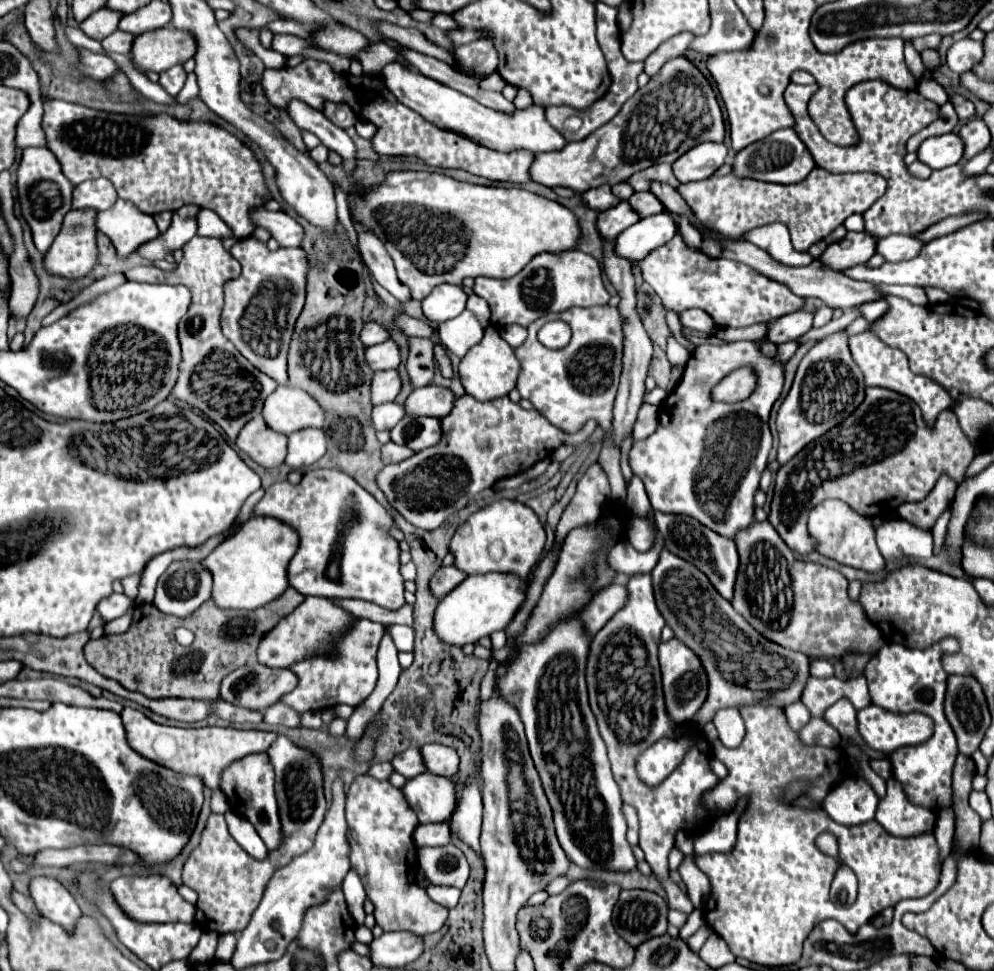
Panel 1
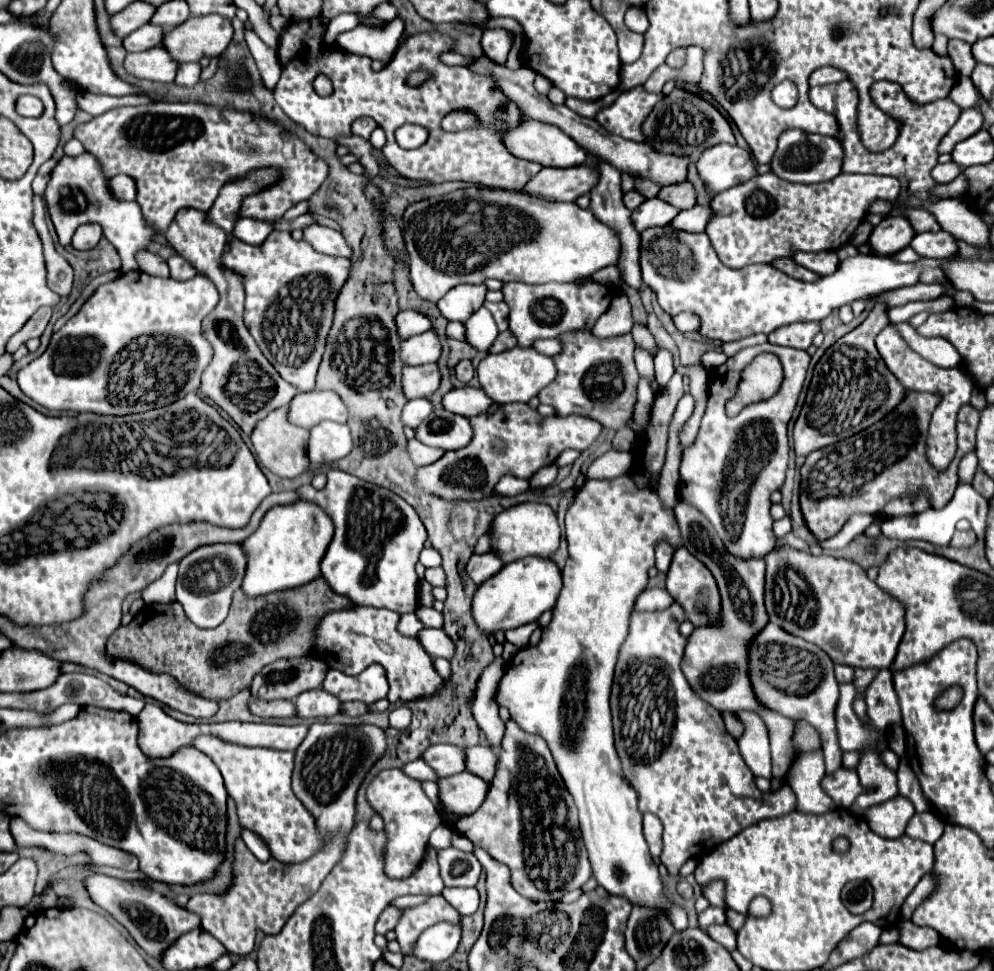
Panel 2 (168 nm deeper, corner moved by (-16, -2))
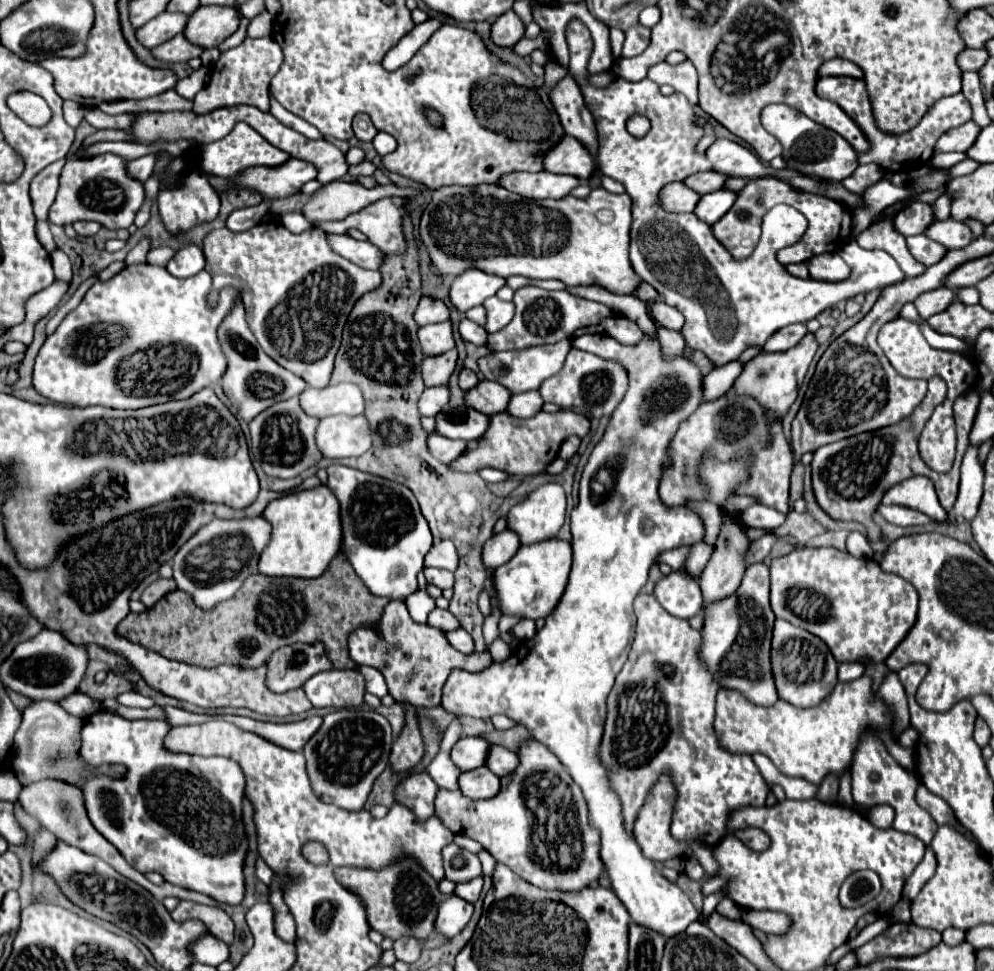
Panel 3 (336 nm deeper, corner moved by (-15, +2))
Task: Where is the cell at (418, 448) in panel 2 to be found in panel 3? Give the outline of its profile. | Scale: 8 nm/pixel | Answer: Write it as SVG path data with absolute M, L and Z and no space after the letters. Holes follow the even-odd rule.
M429 434L429 438L427 438L427 448L429 448L431 456L435 456L439 462L451 462L465 450L465 446L467 446L467 442L463 442L463 440L449 440L449 438L435 436L435 434Z

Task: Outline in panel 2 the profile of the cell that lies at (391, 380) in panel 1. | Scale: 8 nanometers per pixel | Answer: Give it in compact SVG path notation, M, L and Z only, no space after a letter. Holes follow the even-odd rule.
M420 364L404 368L404 394L408 398L426 398L440 386L438 364Z

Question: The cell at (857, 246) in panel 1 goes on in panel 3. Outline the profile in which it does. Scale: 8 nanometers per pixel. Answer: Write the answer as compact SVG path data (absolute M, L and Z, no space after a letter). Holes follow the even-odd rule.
M913 202L913 204L905 206L893 218L895 230L905 238L923 234L931 222L933 222L933 210L929 204L921 204L921 202Z

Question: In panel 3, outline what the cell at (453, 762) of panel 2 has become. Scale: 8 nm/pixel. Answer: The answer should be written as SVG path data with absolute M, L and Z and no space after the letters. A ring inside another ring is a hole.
M461 738L453 750L451 760L459 770L475 770L485 764L489 744L483 738Z

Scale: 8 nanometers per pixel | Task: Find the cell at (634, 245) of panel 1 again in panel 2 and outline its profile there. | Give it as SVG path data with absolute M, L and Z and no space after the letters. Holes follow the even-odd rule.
M696 204L690 210L682 210L680 216L676 216L672 224L676 224L676 228L686 230L686 232L704 232L710 218L712 218L712 208Z

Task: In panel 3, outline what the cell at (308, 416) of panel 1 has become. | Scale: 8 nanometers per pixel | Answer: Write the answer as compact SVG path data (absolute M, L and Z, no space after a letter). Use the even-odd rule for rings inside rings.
M337 384L321 390L305 388L299 400L301 400L301 408L315 418L325 418L335 414L357 416L357 414L363 414L363 408L365 408L363 396L357 384Z

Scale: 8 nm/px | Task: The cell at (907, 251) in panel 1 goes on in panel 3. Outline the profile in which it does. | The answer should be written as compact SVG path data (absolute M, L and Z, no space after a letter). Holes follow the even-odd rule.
M951 218L943 220L943 222L933 222L931 228L927 228L925 236L943 244L947 250L965 248L973 240L971 230L963 222L957 222Z

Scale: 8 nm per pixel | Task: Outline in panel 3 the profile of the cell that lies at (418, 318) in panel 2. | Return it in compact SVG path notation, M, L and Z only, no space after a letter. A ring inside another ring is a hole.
M421 298L417 310L415 310L415 322L419 326L435 324L435 322L445 322L449 318L449 310L441 300L435 298Z

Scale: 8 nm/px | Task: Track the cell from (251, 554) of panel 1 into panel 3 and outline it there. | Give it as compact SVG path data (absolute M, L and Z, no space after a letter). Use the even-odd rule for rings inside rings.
M317 486L311 490L295 492L283 498L273 500L261 514L273 528L271 540L259 558L257 572L281 578L317 578L325 572L331 558L341 548L341 518L339 502L327 486Z

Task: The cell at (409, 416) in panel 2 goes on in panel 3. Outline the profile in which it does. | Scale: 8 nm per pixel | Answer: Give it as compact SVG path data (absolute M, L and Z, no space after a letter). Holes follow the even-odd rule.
M447 386L425 388L423 396L419 398L419 414L421 416L435 416L447 402L449 402Z

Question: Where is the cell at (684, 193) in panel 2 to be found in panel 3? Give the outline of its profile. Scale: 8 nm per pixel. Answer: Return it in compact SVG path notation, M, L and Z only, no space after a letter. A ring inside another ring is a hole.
M709 170L709 172L697 172L697 174L687 176L687 180L683 180L683 184L687 184L693 192L701 192L701 196L703 196L703 194L721 190L725 180L727 180L727 176Z

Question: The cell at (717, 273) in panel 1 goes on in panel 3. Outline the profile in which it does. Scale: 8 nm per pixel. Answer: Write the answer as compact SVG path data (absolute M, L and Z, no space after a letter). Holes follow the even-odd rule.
M573 18L567 24L567 44L569 44L569 52L571 52L571 62L569 62L569 70L575 76L583 98L585 98L585 106L589 108L589 112L595 118L595 126L597 126L597 134L599 134L599 170L605 176L611 176L615 180L619 180L625 186L625 192L633 198L633 224L631 224L631 264L635 274L645 280L647 284L651 284L661 300L669 306L675 306L683 316L685 316L685 326L683 326L683 336L685 342L689 344L689 348L693 350L701 350L705 352L715 366L727 364L731 360L735 360L747 346L763 346L765 340L779 328L795 324L795 322L809 322L813 318L817 318L817 314L821 314L827 308L833 308L835 304L855 298L857 294L867 294L871 290L881 290L885 286L897 284L901 280L905 280L903 270L899 268L899 264L895 264L895 260L891 256L887 256L887 252L879 252L879 250L863 250L857 246L855 240L849 240L843 248L841 248L841 258L845 260L845 264L851 268L851 276L847 280L841 282L823 282L823 280L813 280L813 278L795 278L791 276L783 264L777 262L775 252L785 247L792 246L805 234L807 230L807 220L803 214L799 214L795 208L791 206L775 206L773 210L769 210L763 218L763 234L761 240L757 244L757 250L745 258L745 260L733 260L731 254L715 240L711 226L707 226L705 222L701 222L697 216L693 214L669 214L665 210L661 210L657 206L657 194L659 190L669 184L669 182L679 182L695 172L703 172L703 170L711 170L711 164L707 162L705 154L697 154L695 152L695 144L699 142L699 138L703 136L703 130L693 126L693 118L695 118L695 110L689 104L689 100L683 94L671 94L665 96L661 94L659 86L655 82L651 82L649 78L639 80L639 82L627 82L623 78L613 80L607 88L593 88L587 84L587 60L589 54L593 50L593 42L591 36L587 32L587 26L581 24L581 20ZM635 114L647 116L651 120L651 128L643 138L635 138L627 132L627 120Z

